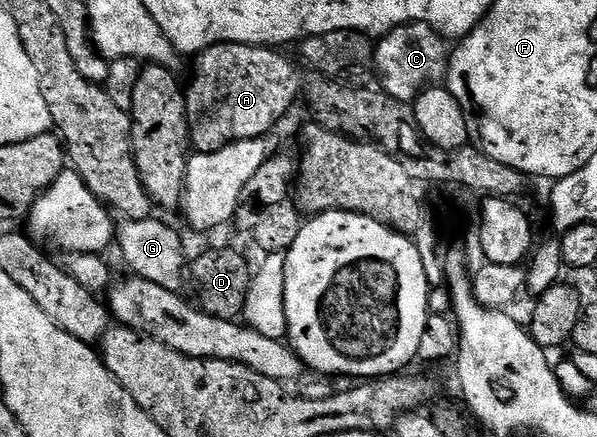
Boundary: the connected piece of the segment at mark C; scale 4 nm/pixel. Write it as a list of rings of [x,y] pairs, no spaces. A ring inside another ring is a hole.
[[[399,24],[380,37],[375,44],[375,76],[391,98],[402,102],[417,99],[424,88],[434,87],[449,71],[451,48],[446,37],[426,24]]]

